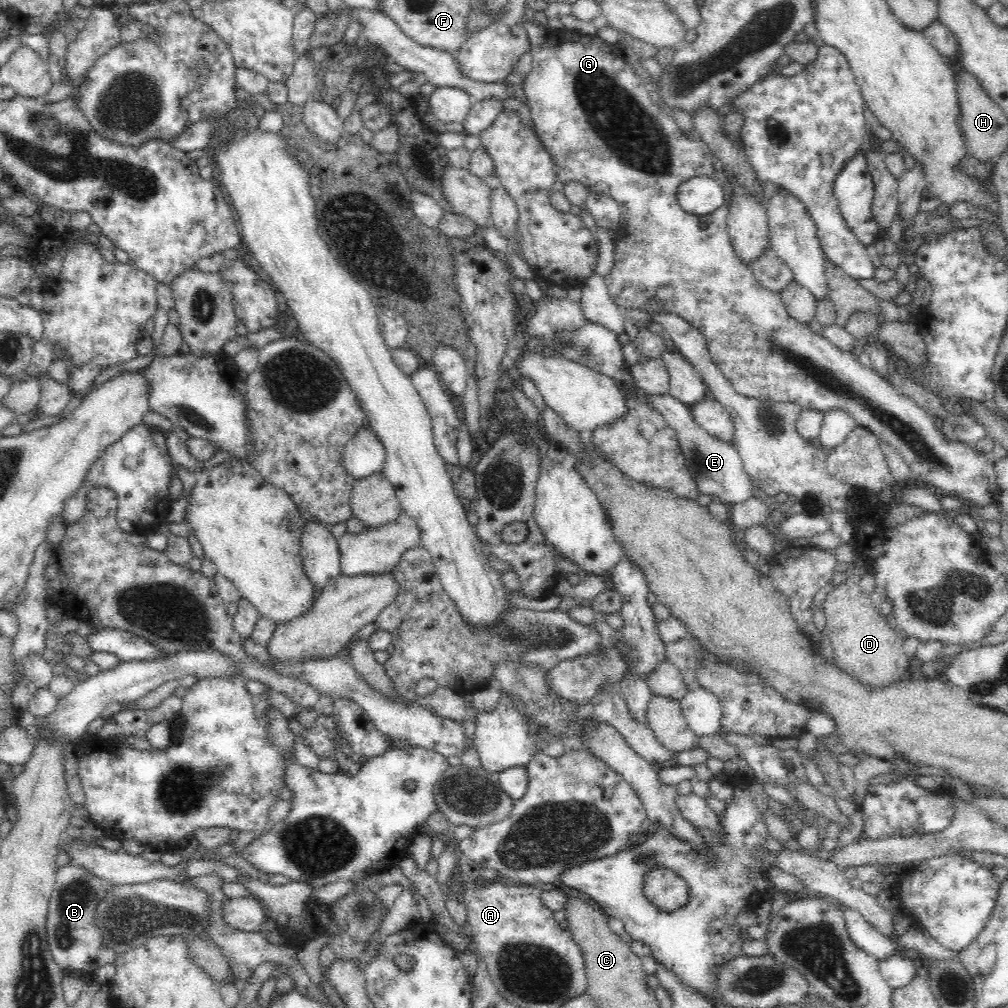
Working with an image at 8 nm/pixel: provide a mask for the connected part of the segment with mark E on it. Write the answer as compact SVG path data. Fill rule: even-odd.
M645 393L649 404L666 419L666 422L676 431L678 447L684 456L686 469L690 473L689 478L693 478L699 495L710 495L714 500L720 500L722 504L740 504L756 498L754 496L756 485L752 483L748 474L744 470L743 460L739 452L730 442L724 442L710 436L706 430L693 419L691 409L676 400L670 394L651 395Z

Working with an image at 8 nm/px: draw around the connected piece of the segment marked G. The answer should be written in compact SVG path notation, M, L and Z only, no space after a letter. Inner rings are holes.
M547 30L546 32L536 32L530 34L532 40L532 70L524 78L522 89L526 96L526 105L530 111L530 118L536 135L546 147L546 151L552 155L552 161L557 169L558 180L565 186L573 182L582 183L588 192L602 193L614 199L621 210L621 225L619 236L616 238L614 246L614 266L608 274L603 276L604 283L610 293L610 298L623 310L640 309L642 311L676 313L682 317L686 323L698 329L706 341L706 349L710 353L710 358L714 364L718 365L720 372L732 383L734 390L743 397L751 399L766 400L770 403L790 402L800 405L803 409L816 411L843 410L856 419L860 427L871 430L879 438L887 442L902 458L909 464L912 477L918 481L928 483L928 486L937 488L938 493L947 494L954 498L959 498L964 503L971 503L977 507L985 507L991 504L998 504L1001 496L1001 489L998 487L994 465L988 462L986 457L976 450L966 448L962 441L947 442L944 436L934 427L934 418L924 409L920 408L908 395L898 391L890 381L884 379L871 367L864 367L858 358L850 351L842 351L836 345L828 341L822 335L818 335L808 327L807 324L798 322L792 318L787 311L786 305L781 301L779 292L768 291L760 286L755 280L754 273L746 262L735 253L732 246L730 235L727 231L728 206L716 208L714 212L707 215L698 216L686 212L677 199L678 187L693 176L708 176L714 178L725 191L726 200L729 198L729 191L732 188L730 174L725 170L723 162L710 151L710 148L702 140L688 140L684 131L680 129L674 118L666 111L656 105L656 101L651 97L651 91L643 83L637 73L627 64L626 58L613 44L603 42L597 35L580 36L575 32L561 30Z

